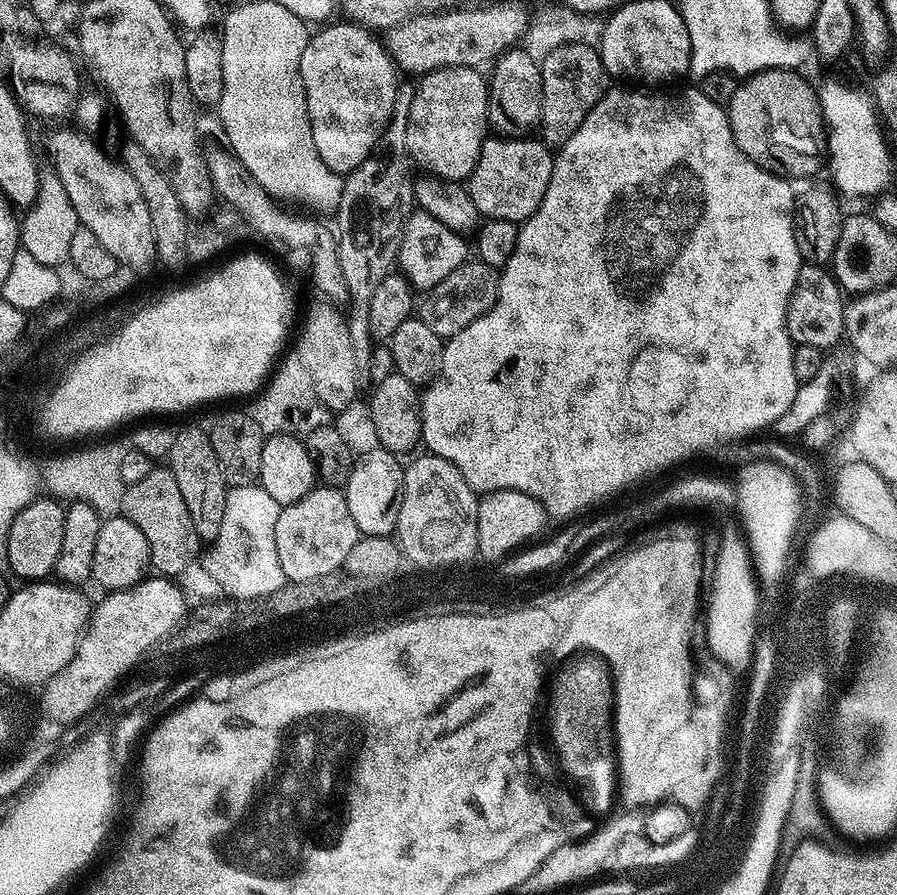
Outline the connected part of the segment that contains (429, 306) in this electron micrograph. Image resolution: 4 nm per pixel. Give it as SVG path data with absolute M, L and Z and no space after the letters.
M478 258L469 259L458 270L446 274L442 282L438 282L433 288L427 289L424 296L419 297L414 312L419 320L426 322L434 334L442 337L450 337L466 330L470 322L474 322L482 313L492 307L496 300L497 273L488 265L483 264Z

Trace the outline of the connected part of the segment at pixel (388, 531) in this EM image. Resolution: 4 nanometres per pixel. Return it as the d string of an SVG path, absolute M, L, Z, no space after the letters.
M378 447L369 453L357 455L349 470L342 491L350 506L350 518L354 518L358 530L365 536L391 537L395 533L404 489L405 465L402 460L400 464L400 460L401 457L397 453Z

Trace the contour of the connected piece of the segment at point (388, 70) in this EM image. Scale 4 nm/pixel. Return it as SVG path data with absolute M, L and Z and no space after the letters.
M355 22L343 23L329 23L324 26L329 28L309 35L306 50L302 50L300 73L318 154L330 170L347 174L374 150L374 142L390 122L398 69L385 41L379 40L373 29Z

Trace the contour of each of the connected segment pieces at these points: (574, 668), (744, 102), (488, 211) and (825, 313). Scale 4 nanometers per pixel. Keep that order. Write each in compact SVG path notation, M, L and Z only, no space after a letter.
M588 656L576 658L564 668L558 681L550 686L549 694L548 728L552 740L549 738L549 741L560 763L560 769L571 781L574 779L588 784L588 791L584 796L581 795L581 804L593 816L605 817L613 811L618 790L615 731L612 725L614 685L611 672L604 672L604 666L596 658L588 658Z
M771 68L754 72L737 85L734 97L726 105L731 133L734 134L738 148L759 168L773 172L781 178L814 175L822 168L822 157L826 152L826 129L817 89L811 88L807 78L800 75L804 74L790 68Z
M492 134L482 142L478 162L466 181L470 198L481 217L490 220L509 220L511 224L519 225L529 220L534 210L538 210L546 194L546 186L550 186L554 152L543 139L524 139L528 138Z
M801 263L786 310L786 326L793 345L818 346L822 350L829 350L828 348L834 347L840 339L845 339L845 307L845 293L829 269L819 264Z

